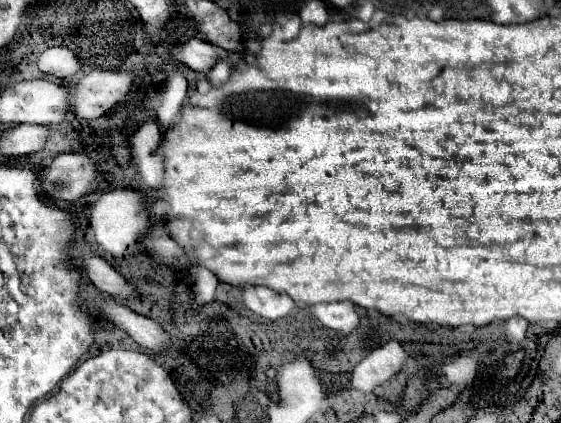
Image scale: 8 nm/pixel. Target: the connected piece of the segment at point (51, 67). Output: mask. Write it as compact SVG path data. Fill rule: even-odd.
M52 47L40 55L38 69L46 75L66 79L66 77L72 77L80 69L80 63L68 47Z

